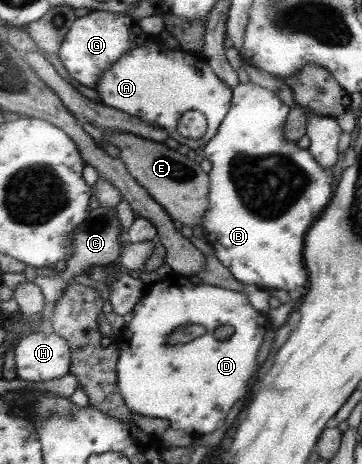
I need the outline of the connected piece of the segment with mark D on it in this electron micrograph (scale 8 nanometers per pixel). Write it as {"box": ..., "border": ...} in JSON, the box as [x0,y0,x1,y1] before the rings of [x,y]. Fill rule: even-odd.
{"box":[116,275,273,439],"border":[[[174,275],[147,286],[145,295],[131,313],[134,317],[130,323],[123,325],[116,339],[120,351],[116,366],[118,391],[123,395],[129,410],[148,417],[166,419],[170,421],[171,429],[204,439],[206,435],[210,437],[210,433],[218,433],[220,427],[228,421],[228,415],[232,415],[236,401],[246,395],[248,379],[257,369],[258,352],[264,335],[273,329],[269,315],[256,311],[242,292],[203,283],[195,286]],[[184,323],[204,325],[206,333],[186,345],[168,345],[168,335]],[[220,325],[234,327],[230,339],[218,341],[214,337],[214,329]]]}

